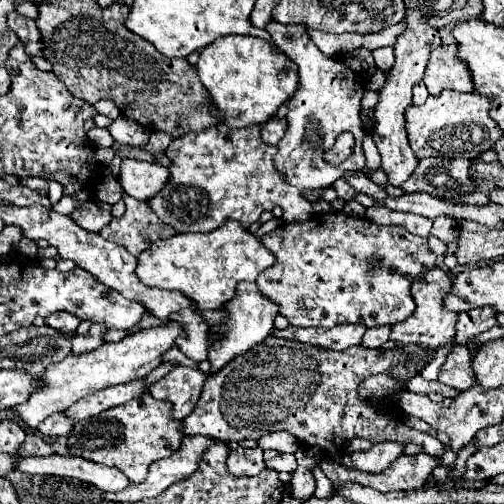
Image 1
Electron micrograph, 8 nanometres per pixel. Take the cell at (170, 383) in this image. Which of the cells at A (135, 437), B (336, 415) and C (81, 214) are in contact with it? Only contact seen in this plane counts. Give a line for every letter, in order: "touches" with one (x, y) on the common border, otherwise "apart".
A: touches (166, 400)
B: touches (198, 399)
C: apart

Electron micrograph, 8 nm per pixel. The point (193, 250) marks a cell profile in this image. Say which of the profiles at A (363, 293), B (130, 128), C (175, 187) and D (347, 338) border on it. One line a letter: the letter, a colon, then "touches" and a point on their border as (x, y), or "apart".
A: touches (272, 254)
B: apart
C: touches (216, 227)
D: apart

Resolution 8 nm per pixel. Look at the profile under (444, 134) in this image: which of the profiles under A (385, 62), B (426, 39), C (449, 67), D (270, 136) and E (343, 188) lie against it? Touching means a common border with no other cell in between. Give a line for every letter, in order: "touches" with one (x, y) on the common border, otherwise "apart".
A: apart
B: touches (406, 132)
C: touches (452, 89)
D: apart
E: apart

